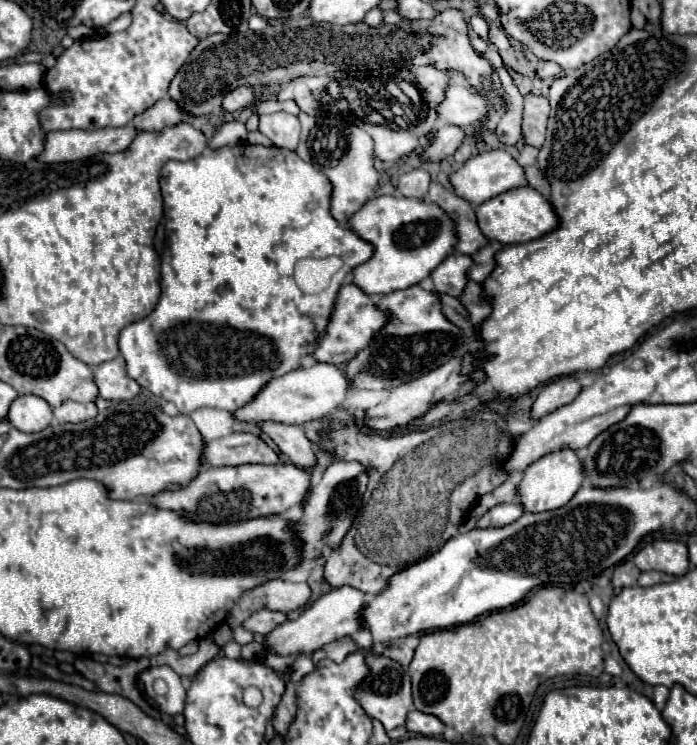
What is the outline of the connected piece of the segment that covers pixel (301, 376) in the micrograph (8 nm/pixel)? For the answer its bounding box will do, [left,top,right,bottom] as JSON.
[233,355,349,424]

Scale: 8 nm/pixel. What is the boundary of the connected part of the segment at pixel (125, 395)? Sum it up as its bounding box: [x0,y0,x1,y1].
[95,356,141,400]

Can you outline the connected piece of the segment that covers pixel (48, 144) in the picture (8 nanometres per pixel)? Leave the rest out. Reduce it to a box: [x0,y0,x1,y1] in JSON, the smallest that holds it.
[37,126,137,164]

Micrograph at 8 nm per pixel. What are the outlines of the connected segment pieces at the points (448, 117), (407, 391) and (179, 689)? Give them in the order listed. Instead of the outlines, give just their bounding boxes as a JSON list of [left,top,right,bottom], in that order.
[[437,82,487,128],[363,358,469,432],[139,666,185,716]]

